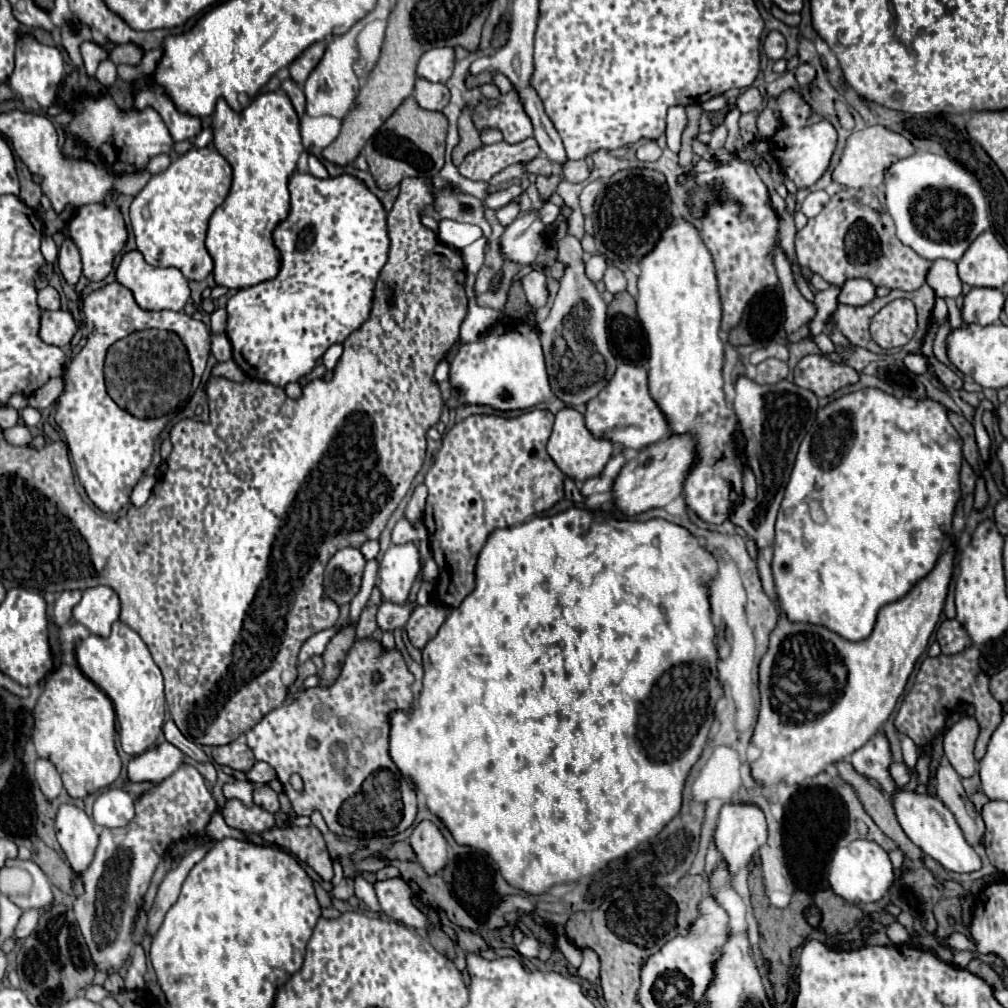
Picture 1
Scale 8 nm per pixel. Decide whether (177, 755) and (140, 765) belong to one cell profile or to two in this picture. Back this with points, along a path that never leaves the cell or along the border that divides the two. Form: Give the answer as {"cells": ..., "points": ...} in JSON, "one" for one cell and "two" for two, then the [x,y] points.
{"cells":"one","points":[[149,774]]}

